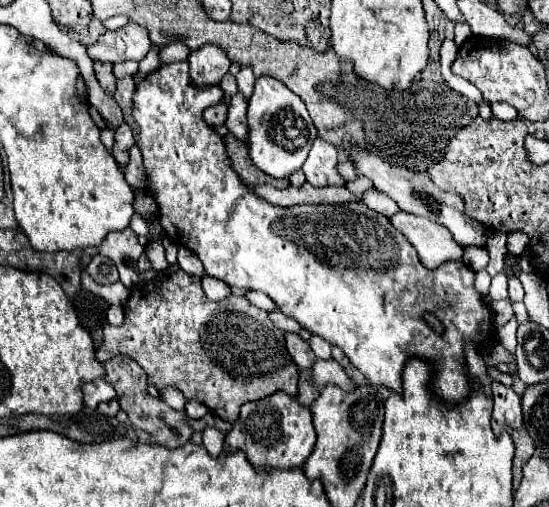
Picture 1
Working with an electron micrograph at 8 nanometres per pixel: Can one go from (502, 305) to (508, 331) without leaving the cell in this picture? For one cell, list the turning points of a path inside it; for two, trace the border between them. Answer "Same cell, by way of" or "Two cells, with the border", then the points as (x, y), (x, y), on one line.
Two cells, with the border (497, 330), (499, 330), (500, 327), (504, 326), (505, 324), (507, 324), (512, 319), (514, 314)

